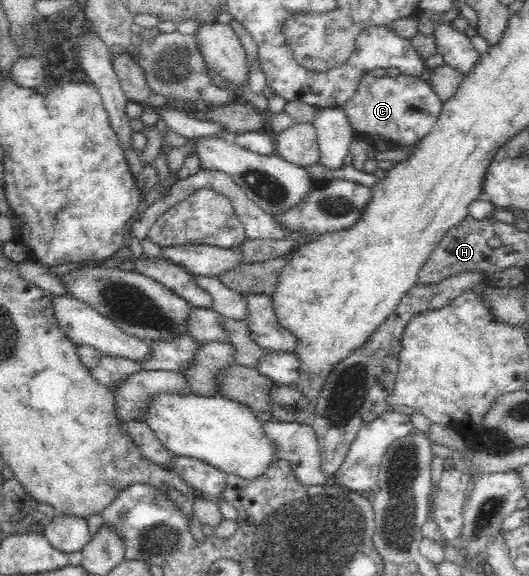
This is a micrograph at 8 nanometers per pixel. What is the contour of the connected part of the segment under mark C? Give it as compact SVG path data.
M370 73L365 74L356 87L354 97L351 97L340 108L346 114L354 136L376 146L372 137L380 135L385 143L392 143L398 147L406 148L415 145L423 137L426 137L434 127L434 123L440 115L442 100L436 96L432 86L426 78L406 77L374 77Z

